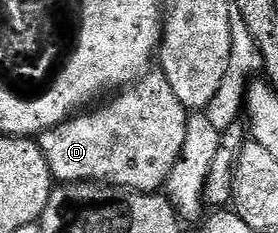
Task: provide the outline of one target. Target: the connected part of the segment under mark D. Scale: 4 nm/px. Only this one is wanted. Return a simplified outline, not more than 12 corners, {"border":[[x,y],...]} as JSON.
{"border":[[161,71],[40,134],[58,183],[161,190],[188,110]]}

